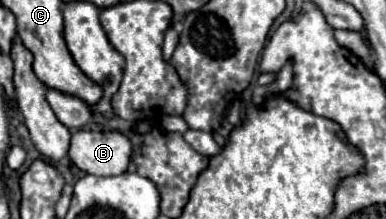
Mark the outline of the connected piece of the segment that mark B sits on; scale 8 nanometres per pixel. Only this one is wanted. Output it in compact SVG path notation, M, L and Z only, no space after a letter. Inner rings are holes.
M81 129L71 135L69 159L83 173L121 175L127 171L131 153L129 139L119 131L95 133Z

